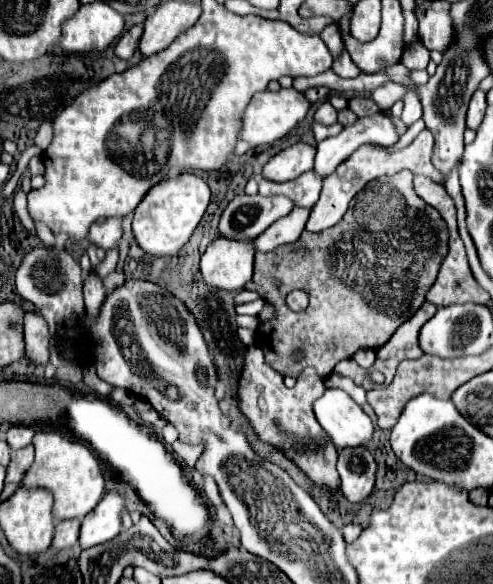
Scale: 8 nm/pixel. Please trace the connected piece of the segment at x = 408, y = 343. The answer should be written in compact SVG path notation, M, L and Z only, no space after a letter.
M425 302L405 324L401 324L401 328L397 328L397 332L391 336L391 340L375 352L377 360L375 360L373 368L381 370L385 374L385 382L383 382L385 386L393 380L395 368L399 366L401 360L419 358L423 354L419 348L417 336L419 336L421 326L431 316L435 316L435 312L437 312L437 306L433 306L431 302Z

